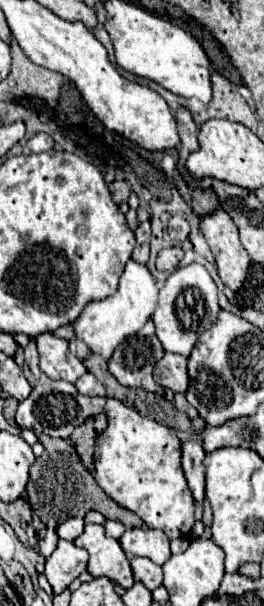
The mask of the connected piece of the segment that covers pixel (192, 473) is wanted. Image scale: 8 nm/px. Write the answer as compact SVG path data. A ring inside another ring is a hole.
M182 442L182 468L192 490L192 496L202 502L204 498L204 450L198 442Z

